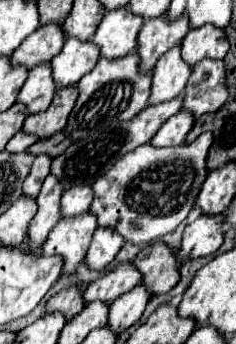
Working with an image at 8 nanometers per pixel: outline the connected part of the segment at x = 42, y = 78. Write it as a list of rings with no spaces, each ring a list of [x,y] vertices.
[[[42,63],[30,69],[30,75],[18,93],[18,101],[28,107],[28,113],[40,113],[48,109],[54,93],[56,83],[52,77],[52,65]]]

